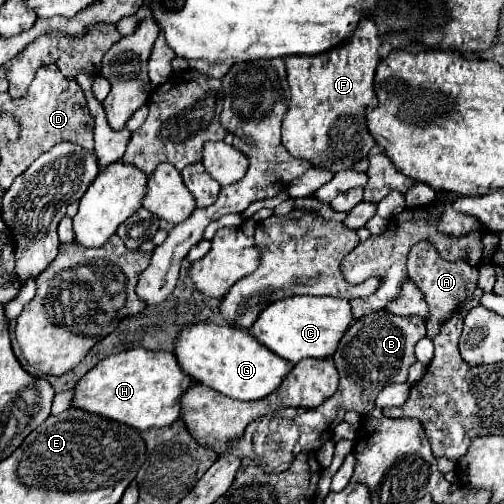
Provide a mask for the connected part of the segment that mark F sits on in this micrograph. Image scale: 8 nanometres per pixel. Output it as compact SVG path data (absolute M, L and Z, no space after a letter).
M362 18L358 30L354 32L352 40L346 46L338 46L330 52L318 56L290 56L286 58L286 72L288 72L288 86L290 86L290 104L282 124L282 144L284 148L302 160L308 160L314 168L330 170L332 174L344 172L354 168L356 162L368 158L370 150L374 148L374 138L366 126L366 110L376 106L374 94L374 74L376 66L380 64L380 34L370 18Z

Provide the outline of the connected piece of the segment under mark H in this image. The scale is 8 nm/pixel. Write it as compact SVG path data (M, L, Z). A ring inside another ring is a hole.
M132 348L98 362L78 384L72 406L112 418L138 430L162 428L180 418L180 398L194 380L180 370L172 350Z

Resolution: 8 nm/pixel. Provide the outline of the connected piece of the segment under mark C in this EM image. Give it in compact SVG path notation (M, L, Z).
M292 296L286 300L278 300L270 304L250 328L252 336L260 340L266 348L276 352L278 356L290 360L292 364L302 358L332 358L344 330L354 322L352 306L344 298L328 298L328 296Z

